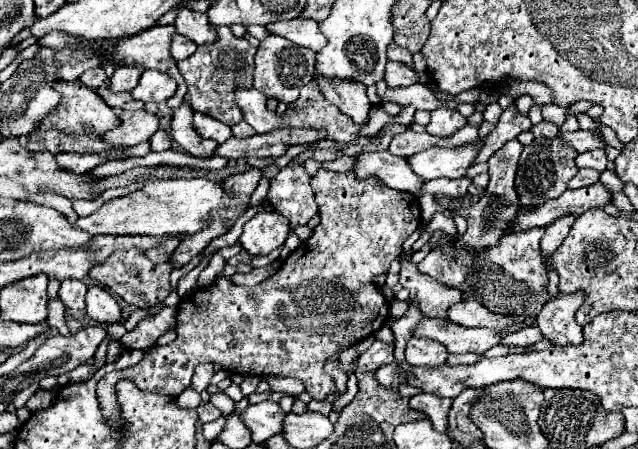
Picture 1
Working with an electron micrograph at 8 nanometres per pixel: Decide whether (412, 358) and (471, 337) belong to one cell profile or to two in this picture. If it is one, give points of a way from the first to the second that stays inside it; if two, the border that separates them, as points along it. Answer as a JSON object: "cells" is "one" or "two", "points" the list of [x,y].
{"cells":"two","points":[[411,337],[429,338],[430,340],[437,340],[438,342],[440,342],[440,344],[443,344],[448,349],[449,353]]}

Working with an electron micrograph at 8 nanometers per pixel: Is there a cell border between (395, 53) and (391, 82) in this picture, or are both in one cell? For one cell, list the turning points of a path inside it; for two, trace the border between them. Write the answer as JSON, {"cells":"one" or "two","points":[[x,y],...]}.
{"cells":"two","points":[[389,61],[401,62],[402,64],[406,64],[406,66],[415,69]]}

